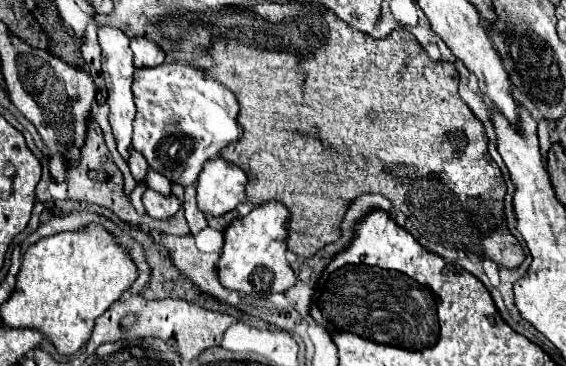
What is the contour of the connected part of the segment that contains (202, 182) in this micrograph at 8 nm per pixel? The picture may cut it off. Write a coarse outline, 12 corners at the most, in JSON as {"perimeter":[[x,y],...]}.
{"perimeter":[[221,158],[203,166],[197,206],[223,216],[245,200],[245,172]]}

